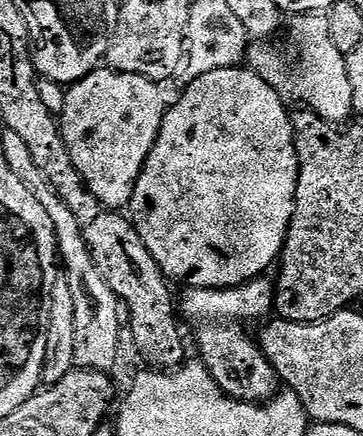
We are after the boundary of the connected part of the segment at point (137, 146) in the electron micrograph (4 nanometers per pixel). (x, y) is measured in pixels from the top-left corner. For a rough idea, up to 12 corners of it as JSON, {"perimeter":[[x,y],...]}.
{"perimeter":[[107,68],[58,115],[89,193],[131,203],[160,126],[161,87]]}

